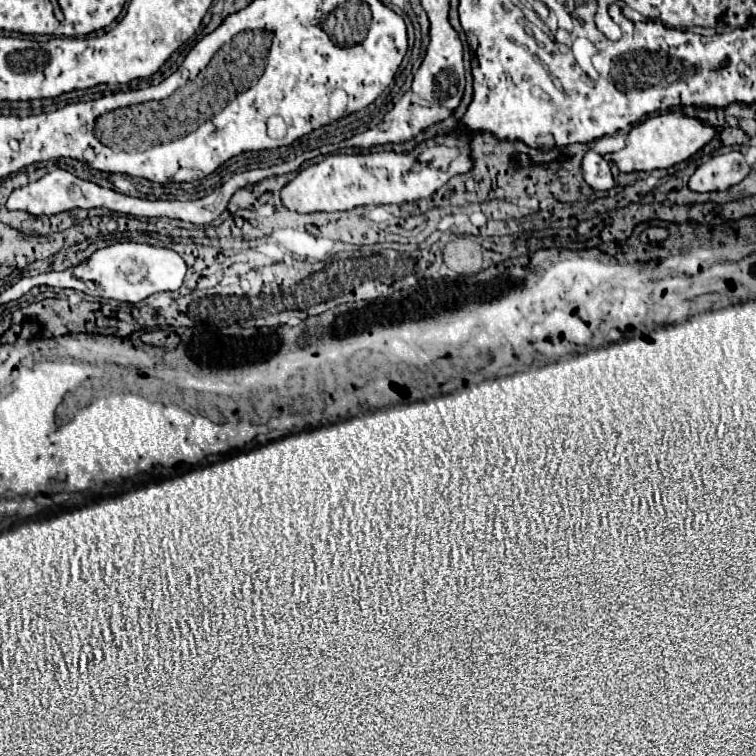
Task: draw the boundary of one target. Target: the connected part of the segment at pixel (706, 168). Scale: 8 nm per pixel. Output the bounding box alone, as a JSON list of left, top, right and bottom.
[689,150,751,192]

